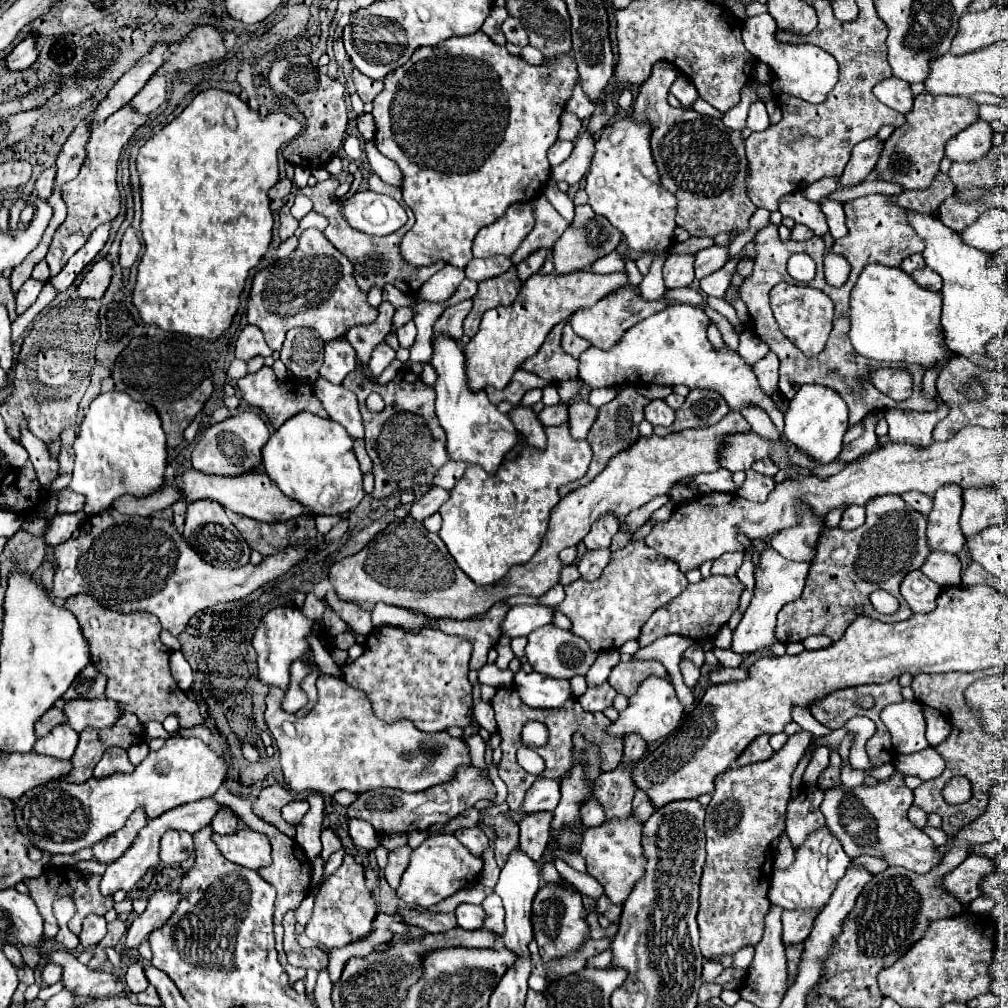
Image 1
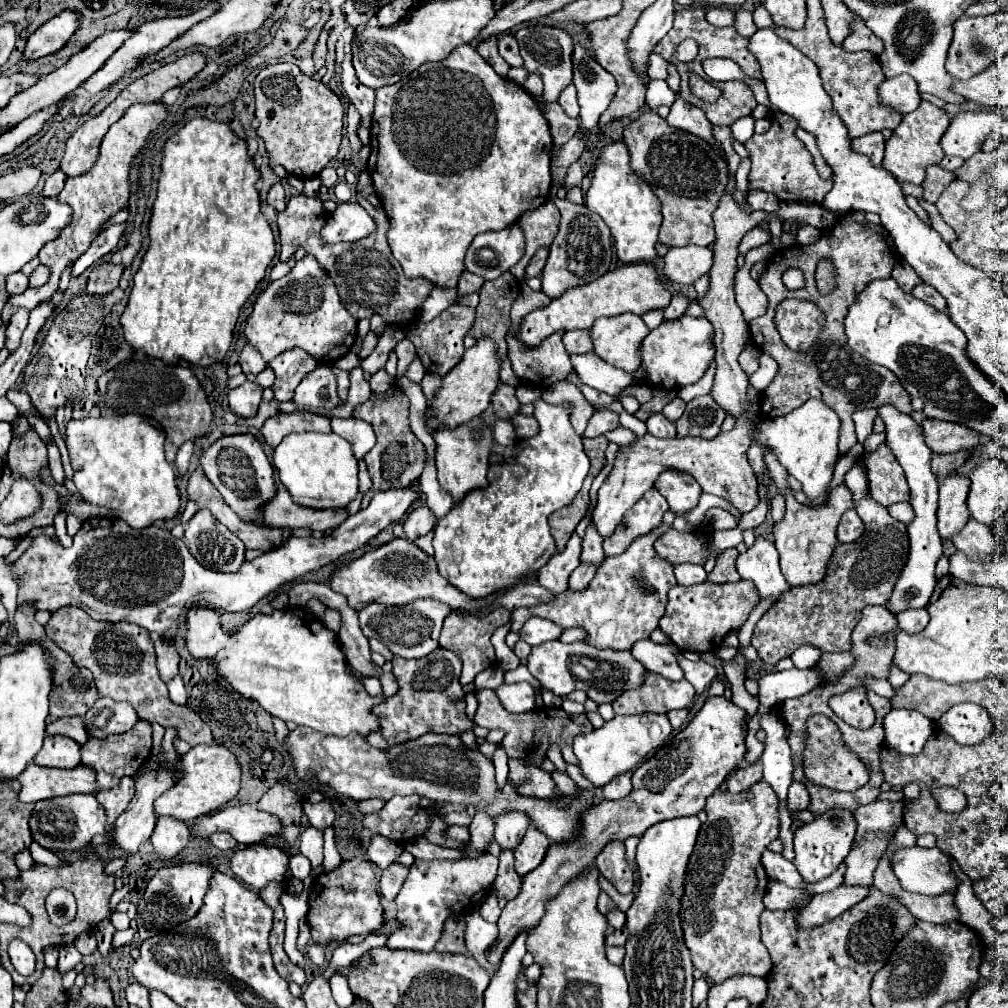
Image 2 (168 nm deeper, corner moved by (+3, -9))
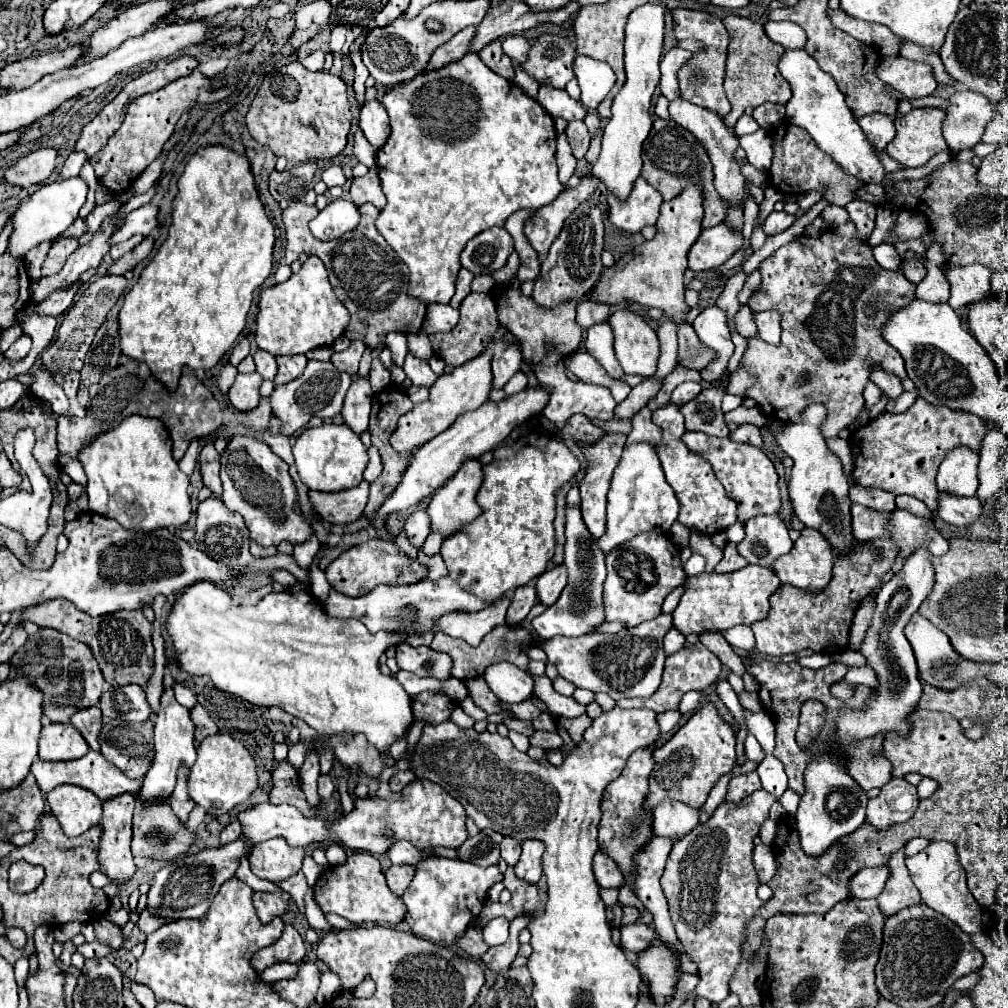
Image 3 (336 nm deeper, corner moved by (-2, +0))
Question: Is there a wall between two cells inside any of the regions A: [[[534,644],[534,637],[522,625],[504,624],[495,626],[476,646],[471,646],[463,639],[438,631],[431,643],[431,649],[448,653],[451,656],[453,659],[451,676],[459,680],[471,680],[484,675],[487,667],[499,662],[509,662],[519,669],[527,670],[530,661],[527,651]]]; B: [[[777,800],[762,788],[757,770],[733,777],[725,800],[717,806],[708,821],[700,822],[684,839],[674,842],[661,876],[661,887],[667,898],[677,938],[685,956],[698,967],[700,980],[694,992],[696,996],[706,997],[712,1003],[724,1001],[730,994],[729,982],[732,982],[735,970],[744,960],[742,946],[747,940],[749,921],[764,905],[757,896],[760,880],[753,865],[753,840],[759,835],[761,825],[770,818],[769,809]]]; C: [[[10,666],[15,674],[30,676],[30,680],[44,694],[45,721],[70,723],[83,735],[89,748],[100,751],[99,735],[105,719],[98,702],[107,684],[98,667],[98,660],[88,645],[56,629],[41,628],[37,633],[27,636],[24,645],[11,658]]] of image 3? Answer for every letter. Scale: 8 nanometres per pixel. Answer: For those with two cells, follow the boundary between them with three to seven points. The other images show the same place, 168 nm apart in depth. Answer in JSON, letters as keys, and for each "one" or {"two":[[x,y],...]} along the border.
{"A":"one","B":{"two":[[761,788],[757,788],[735,802],[725,800]]},"C":{"two":[[97,705],[77,710],[70,717],[70,722]]}}

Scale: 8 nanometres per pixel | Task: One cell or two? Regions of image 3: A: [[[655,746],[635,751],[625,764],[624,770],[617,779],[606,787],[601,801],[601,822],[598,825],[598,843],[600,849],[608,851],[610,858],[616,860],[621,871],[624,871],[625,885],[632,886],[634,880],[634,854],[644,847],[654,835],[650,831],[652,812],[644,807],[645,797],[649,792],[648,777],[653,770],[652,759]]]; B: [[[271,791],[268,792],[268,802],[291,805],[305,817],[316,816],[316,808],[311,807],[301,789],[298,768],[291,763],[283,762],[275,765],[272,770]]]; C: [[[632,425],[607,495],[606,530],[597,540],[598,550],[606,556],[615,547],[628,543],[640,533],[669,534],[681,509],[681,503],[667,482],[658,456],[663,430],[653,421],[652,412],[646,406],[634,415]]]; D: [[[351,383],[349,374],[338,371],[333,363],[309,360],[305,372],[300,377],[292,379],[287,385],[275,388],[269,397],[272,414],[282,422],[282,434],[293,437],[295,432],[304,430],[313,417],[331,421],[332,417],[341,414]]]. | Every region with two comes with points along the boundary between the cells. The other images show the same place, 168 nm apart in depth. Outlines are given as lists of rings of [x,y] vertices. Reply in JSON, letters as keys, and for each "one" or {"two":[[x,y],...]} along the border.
{"A":"one","B":"one","C":{"two":[[625,447],[628,444],[637,442],[647,443],[658,449]]},"D":"one"}

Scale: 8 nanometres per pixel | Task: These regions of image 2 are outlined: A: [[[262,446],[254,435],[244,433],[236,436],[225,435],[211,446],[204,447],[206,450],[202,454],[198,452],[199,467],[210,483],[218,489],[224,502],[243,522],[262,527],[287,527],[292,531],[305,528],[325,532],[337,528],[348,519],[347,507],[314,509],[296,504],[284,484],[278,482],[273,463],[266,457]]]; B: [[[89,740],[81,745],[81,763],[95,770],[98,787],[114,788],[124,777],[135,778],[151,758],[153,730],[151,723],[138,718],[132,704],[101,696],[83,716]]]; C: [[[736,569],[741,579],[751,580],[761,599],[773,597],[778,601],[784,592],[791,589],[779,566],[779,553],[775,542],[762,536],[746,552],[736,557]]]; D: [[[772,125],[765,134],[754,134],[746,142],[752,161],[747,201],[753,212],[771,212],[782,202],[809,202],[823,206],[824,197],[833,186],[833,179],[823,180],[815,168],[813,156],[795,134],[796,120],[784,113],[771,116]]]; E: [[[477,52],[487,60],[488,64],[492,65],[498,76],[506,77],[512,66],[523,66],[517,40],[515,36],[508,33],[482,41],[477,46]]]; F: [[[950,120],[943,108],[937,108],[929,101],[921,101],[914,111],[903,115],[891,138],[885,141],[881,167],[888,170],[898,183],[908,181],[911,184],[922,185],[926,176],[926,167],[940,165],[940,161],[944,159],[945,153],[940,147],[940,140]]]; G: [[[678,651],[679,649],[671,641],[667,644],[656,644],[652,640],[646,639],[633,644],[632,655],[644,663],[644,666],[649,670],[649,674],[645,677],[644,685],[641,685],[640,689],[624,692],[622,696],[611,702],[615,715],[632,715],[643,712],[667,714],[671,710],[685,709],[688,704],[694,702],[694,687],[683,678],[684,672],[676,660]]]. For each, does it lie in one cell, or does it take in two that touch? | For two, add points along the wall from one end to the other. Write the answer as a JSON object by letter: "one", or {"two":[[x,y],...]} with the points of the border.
{"A":{"two":[[278,482],[272,498],[260,510],[267,525]]},"B":{"two":[[139,719],[130,729],[122,733],[114,733],[99,738],[89,737]]},"C":"one","D":{"two":[[750,189],[767,191],[779,200]]},"E":{"two":[[497,37],[498,53],[510,66]]},"F":"one","G":{"two":[[649,672],[654,671],[674,680],[682,677]]}}

